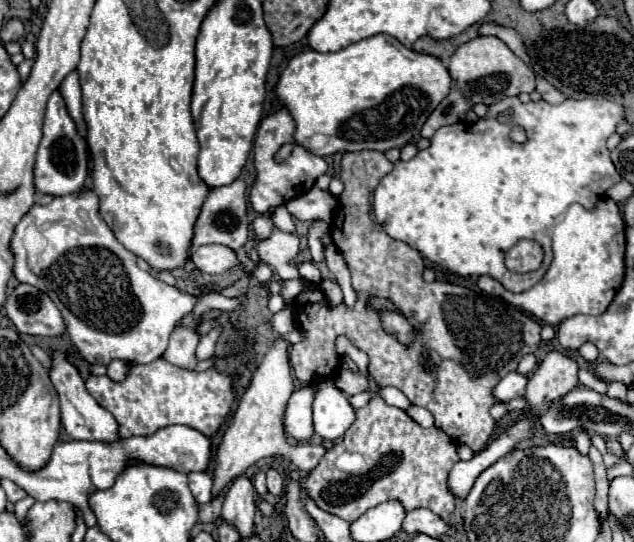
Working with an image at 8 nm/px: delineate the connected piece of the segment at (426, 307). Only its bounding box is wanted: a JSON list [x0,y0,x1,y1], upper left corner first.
[289,151,541,453]

